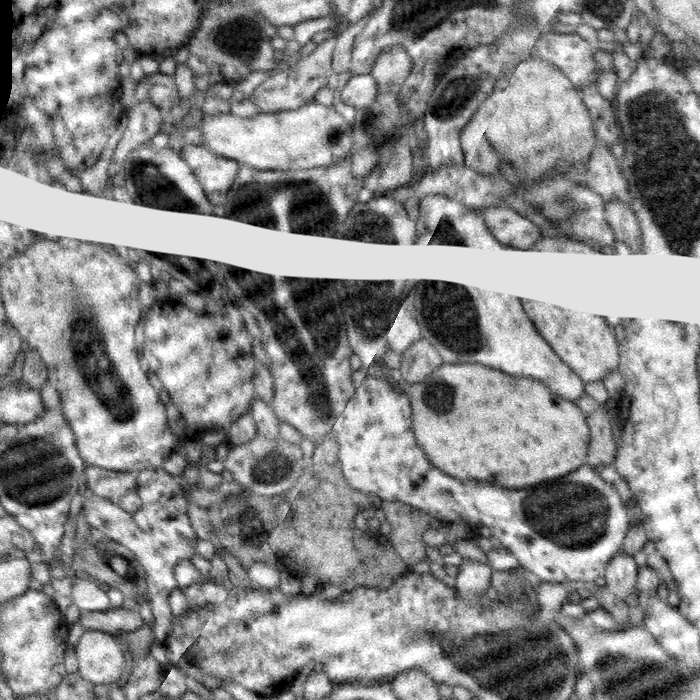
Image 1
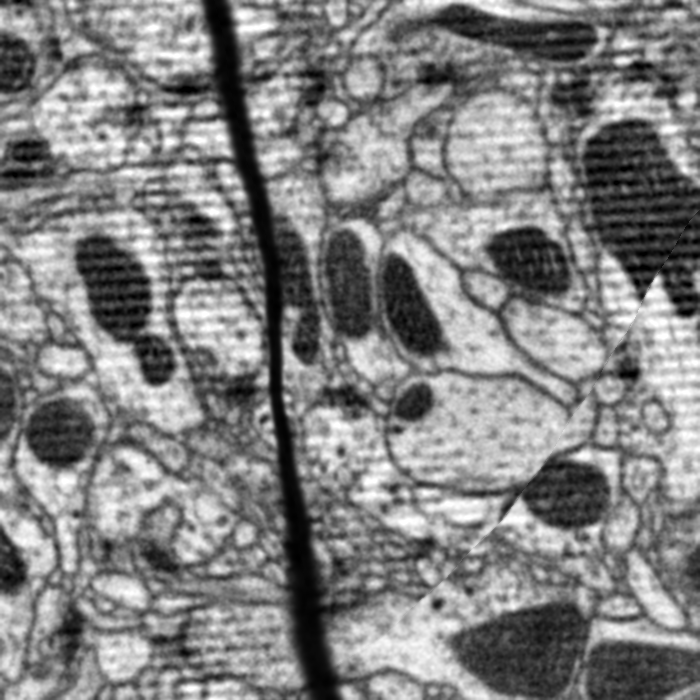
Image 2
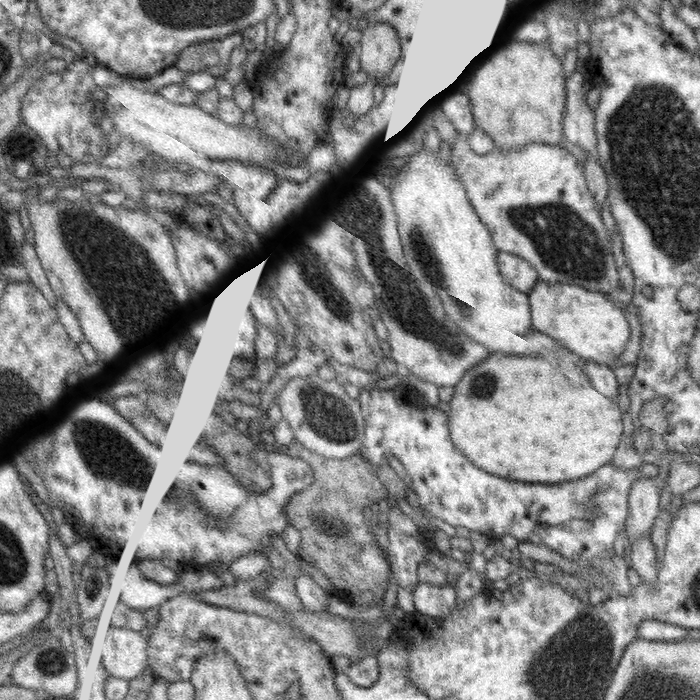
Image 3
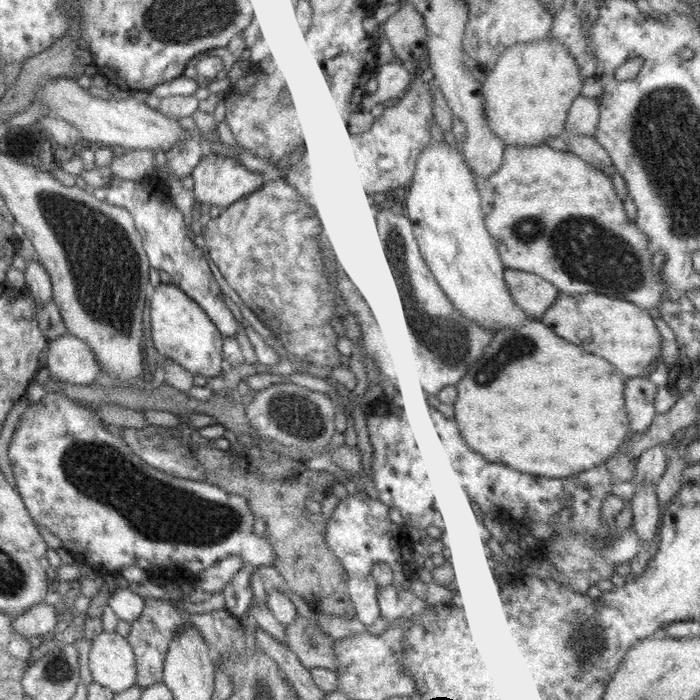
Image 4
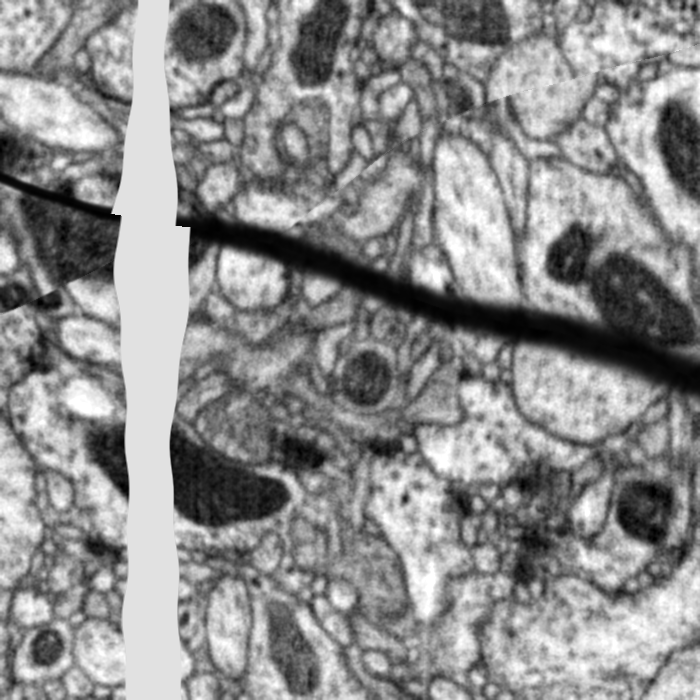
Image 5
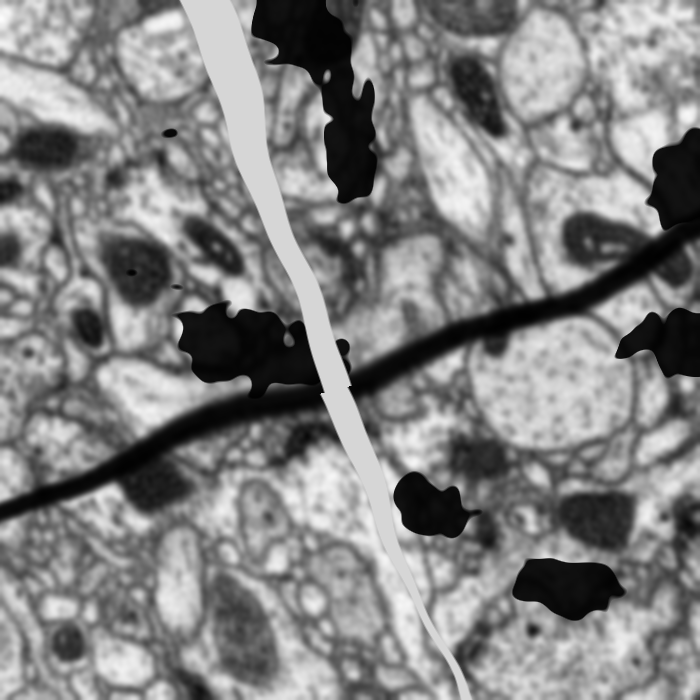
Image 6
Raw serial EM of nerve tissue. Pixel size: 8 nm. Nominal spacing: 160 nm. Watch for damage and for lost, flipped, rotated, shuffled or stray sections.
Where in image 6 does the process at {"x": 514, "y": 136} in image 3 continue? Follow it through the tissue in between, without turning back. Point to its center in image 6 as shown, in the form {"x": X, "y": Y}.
{"x": 543, "y": 65}

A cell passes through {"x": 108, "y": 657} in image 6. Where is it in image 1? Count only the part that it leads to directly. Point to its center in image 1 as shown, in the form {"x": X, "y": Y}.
{"x": 100, "y": 658}

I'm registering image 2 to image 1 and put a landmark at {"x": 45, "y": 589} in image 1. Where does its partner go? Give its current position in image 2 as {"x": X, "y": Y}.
{"x": 62, "y": 576}

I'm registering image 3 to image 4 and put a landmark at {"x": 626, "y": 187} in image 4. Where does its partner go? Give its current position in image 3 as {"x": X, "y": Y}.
{"x": 615, "y": 182}

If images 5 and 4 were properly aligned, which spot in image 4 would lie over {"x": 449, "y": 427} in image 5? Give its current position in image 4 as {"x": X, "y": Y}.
{"x": 390, "y": 462}

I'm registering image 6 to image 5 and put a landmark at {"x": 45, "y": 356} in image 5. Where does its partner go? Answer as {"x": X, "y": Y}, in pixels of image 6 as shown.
{"x": 62, "y": 397}

